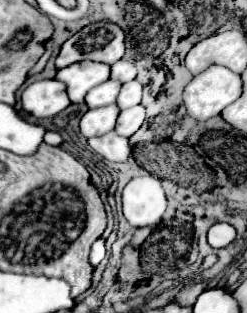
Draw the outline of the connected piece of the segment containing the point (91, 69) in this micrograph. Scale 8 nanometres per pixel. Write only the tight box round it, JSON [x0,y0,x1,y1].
[57,62,109,104]

